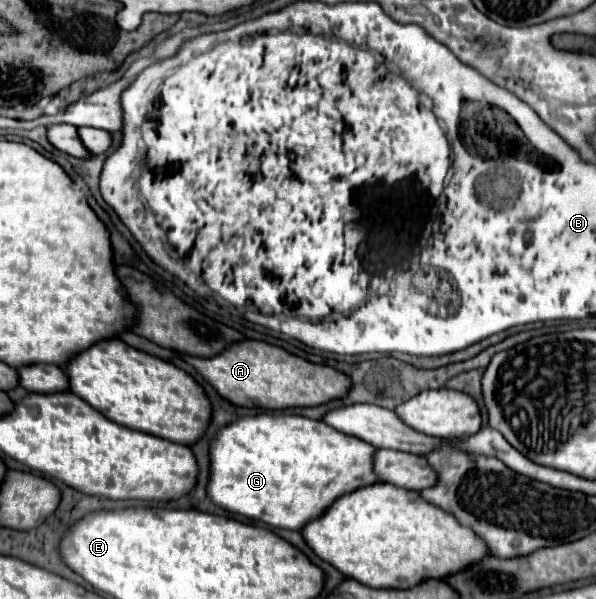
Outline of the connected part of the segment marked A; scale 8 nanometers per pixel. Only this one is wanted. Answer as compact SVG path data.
M257 340L235 342L227 350L211 358L197 358L187 354L183 354L181 358L191 364L219 392L219 396L247 408L255 406L267 410L283 410L291 406L317 406L345 396L349 388L349 380L345 374L329 366L311 364L299 356L285 352L279 346Z

